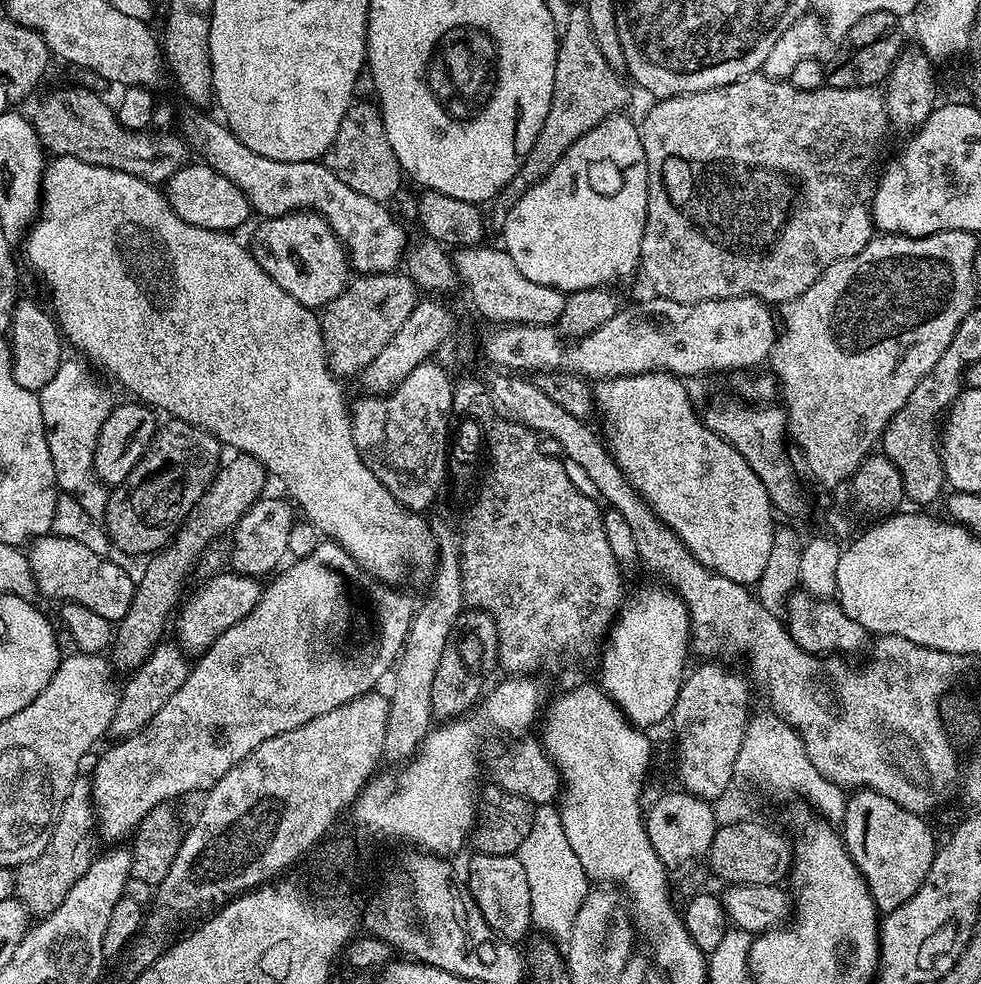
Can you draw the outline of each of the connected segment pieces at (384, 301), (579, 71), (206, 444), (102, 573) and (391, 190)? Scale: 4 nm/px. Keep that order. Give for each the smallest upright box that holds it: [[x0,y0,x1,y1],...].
[[319,271,418,378],[491,6,628,226],[102,418,222,558],[26,534,136,622],[326,102,400,202]]

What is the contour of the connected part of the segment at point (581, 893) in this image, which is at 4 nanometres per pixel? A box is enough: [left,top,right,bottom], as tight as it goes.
[518,804,590,937]

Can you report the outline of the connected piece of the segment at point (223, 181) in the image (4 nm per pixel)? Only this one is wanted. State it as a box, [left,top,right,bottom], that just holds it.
[166,162,253,233]

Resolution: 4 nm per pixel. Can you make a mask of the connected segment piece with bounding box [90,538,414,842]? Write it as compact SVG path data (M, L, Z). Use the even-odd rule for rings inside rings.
M327 538L321 539L319 542L321 544L314 545L301 560L294 561L288 569L285 567L283 570L277 571L267 581L269 584L263 585L254 610L250 610L250 614L246 614L246 618L242 618L242 622L230 626L230 630L226 630L226 634L218 637L203 652L197 659L200 661L197 664L195 661L189 667L186 682L182 682L182 686L178 686L178 690L174 690L174 694L170 694L166 706L162 706L162 710L158 710L158 714L154 714L154 718L150 718L150 722L146 722L146 726L142 730L138 730L133 736L117 739L113 748L103 749L100 752L100 761L98 766L94 766L90 777L92 806L96 814L99 839L101 836L104 840L112 840L108 842L125 841L135 833L142 818L146 818L146 814L150 814L150 810L154 810L156 804L175 801L175 796L180 796L183 792L196 792L199 788L201 790L213 788L233 766L241 764L251 752L258 750L258 746L262 746L262 742L266 742L278 734L298 730L298 726L306 726L306 722L310 722L314 717L326 714L343 704L348 704L354 698L364 696L379 685L376 683L384 675L385 679L393 671L412 621L414 604L411 604L402 593L396 592L400 590L365 574L356 565L354 558L350 558L350 554L346 554L346 550L342 550L340 544L335 544L333 540Z

